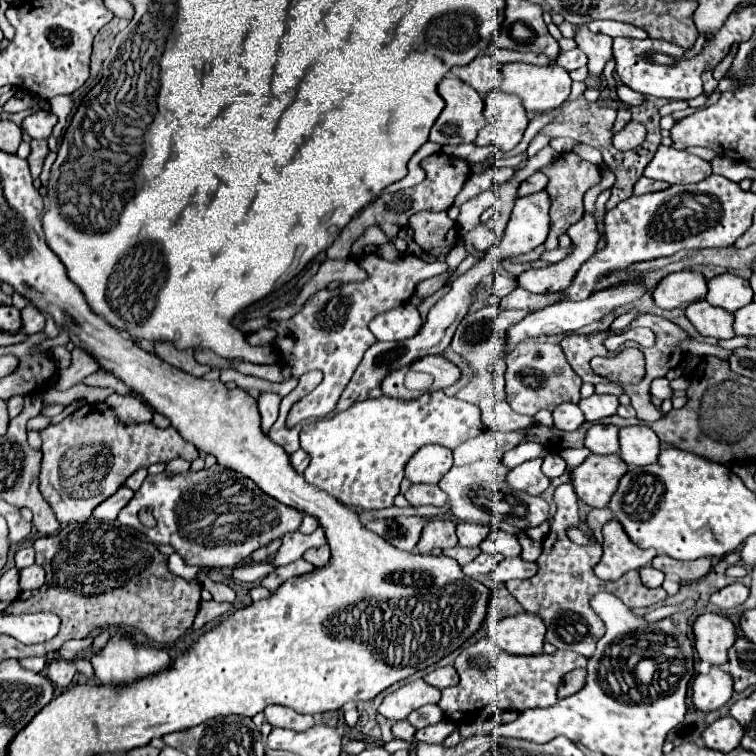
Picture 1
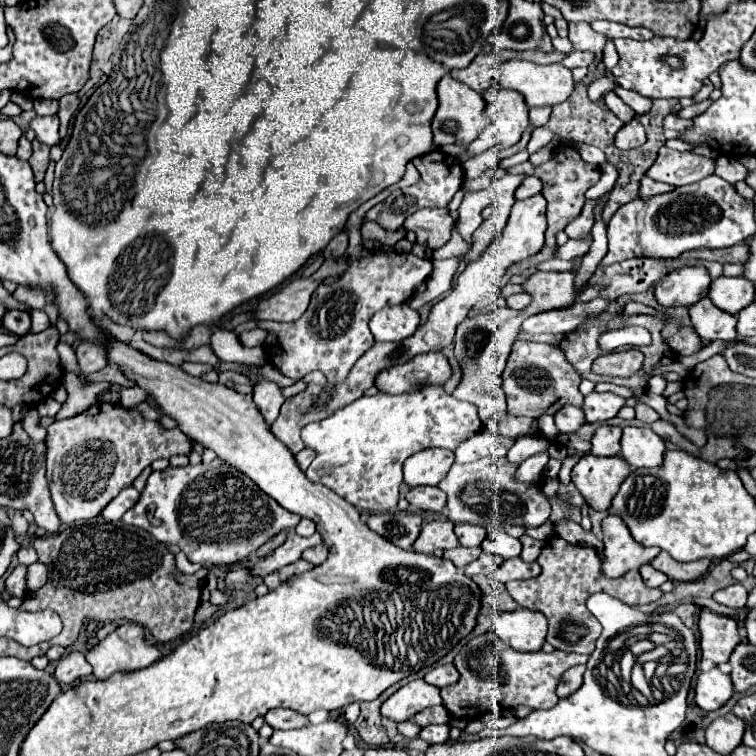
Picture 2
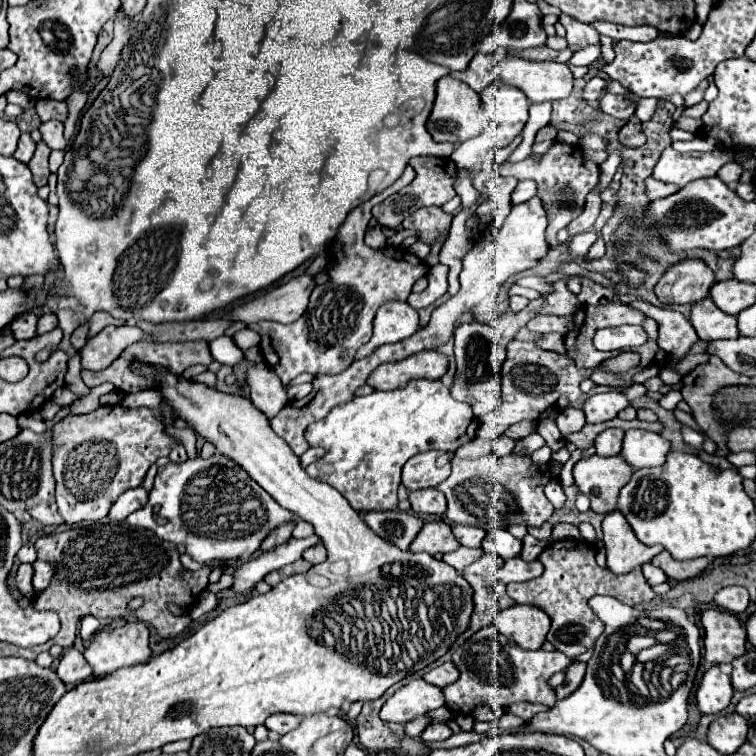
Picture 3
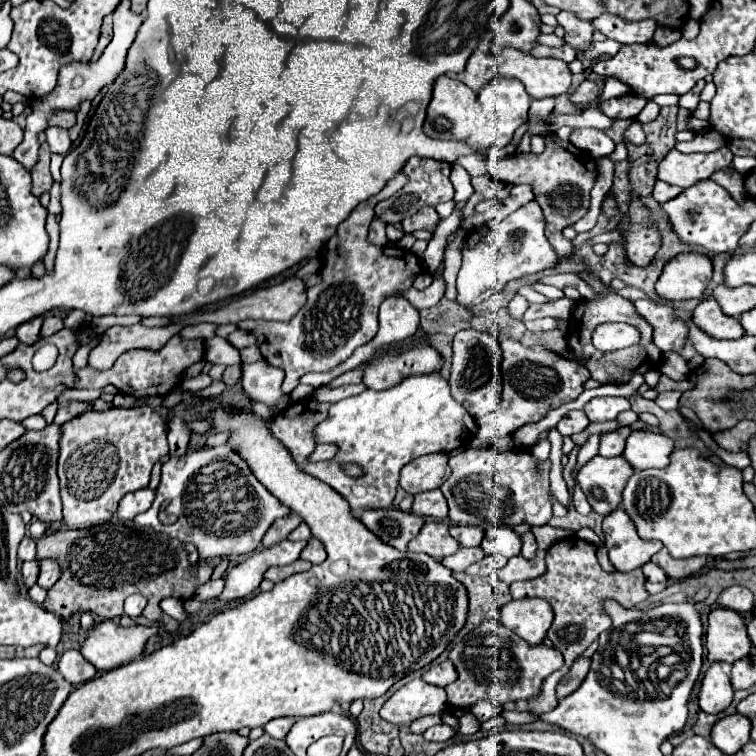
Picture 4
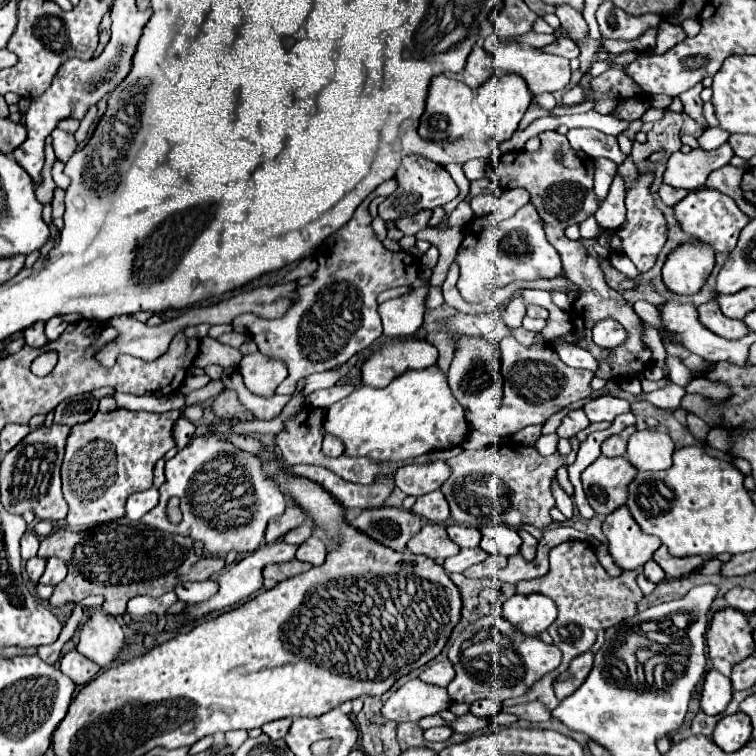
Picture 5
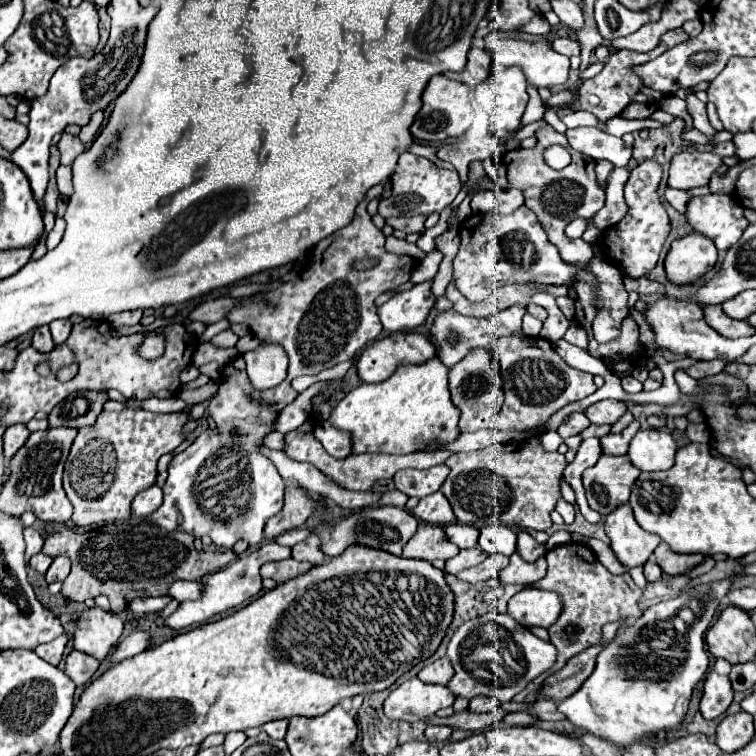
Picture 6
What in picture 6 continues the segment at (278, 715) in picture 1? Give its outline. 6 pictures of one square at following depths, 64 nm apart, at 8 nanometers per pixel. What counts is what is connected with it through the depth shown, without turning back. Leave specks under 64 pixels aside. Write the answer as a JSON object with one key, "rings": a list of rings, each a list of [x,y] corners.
{"rings":[[[276,720],[276,722],[268,722],[268,724],[262,726],[262,730],[270,738],[284,738],[286,736],[286,728],[288,728],[288,720]]]}

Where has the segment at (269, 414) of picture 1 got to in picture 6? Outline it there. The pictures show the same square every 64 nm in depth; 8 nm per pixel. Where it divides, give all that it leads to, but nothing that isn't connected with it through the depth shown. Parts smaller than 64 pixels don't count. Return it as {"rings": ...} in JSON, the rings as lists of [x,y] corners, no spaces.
{"rings":[[[278,344],[258,346],[252,352],[244,352],[242,358],[246,362],[246,372],[252,388],[260,392],[278,386],[286,378],[288,358]]]}

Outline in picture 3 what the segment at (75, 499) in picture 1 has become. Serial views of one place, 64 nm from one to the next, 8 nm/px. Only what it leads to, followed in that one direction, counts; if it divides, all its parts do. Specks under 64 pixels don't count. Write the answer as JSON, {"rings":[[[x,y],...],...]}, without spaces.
{"rings":[[[100,406],[90,414],[66,416],[52,426],[52,466],[56,480],[56,504],[66,524],[100,520],[108,514],[116,498],[128,490],[140,486],[146,470],[160,458],[168,456],[178,446],[178,438],[166,432],[166,426],[154,418],[148,408],[124,408],[124,406]]]}

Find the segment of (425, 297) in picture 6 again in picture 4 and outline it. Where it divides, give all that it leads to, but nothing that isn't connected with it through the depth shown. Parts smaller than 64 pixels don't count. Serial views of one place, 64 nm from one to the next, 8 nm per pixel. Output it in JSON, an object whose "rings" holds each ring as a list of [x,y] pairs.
{"rings":[[[386,298],[380,306],[380,316],[378,316],[378,332],[376,336],[360,346],[344,364],[340,364],[336,370],[324,372],[324,374],[304,374],[300,382],[310,384],[314,388],[320,388],[322,384],[328,384],[332,378],[340,376],[342,372],[358,366],[364,360],[370,360],[382,346],[398,344],[416,334],[420,326],[418,320],[418,310],[406,300],[406,298]]]}

